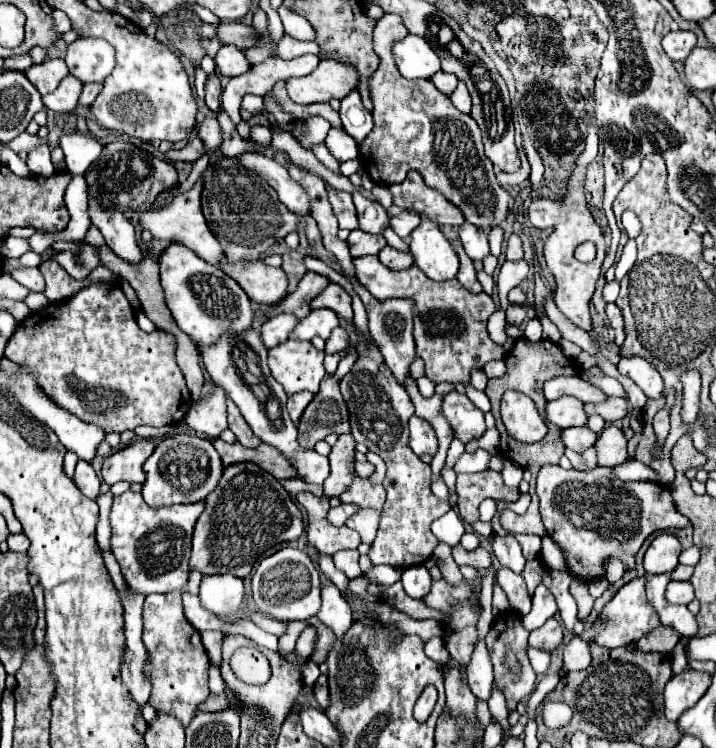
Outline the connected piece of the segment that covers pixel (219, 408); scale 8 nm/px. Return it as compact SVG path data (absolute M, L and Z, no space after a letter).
M214 385L214 393L202 405L192 405L192 409L186 413L186 423L190 429L208 439L220 437L220 433L228 427L224 389Z

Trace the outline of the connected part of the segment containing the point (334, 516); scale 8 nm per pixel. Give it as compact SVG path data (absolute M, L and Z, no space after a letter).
M340 503L338 507L330 509L330 513L328 513L328 521L330 521L334 527L342 527L344 521L346 521L352 513L356 513L356 511L358 511L356 505L344 505L344 503Z

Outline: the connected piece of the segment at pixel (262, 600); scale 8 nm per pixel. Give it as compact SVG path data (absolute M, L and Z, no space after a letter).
M286 547L260 561L252 575L252 597L264 615L278 621L304 621L320 611L320 573L308 553Z

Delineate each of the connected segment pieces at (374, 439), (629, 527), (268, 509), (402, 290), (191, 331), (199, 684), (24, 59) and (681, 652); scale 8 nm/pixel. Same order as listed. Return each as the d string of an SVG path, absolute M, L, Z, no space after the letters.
M358 329L356 333L366 339L368 353L360 357L348 375L340 381L342 397L350 409L352 437L364 443L370 451L378 453L386 463L384 489L388 491L378 535L368 551L372 565L390 565L396 569L406 569L412 565L422 565L432 557L438 539L430 531L430 523L442 517L450 505L438 499L430 489L430 465L422 463L418 455L408 447L408 419L414 415L414 405L406 389L388 371L382 355L372 347L368 337Z
M546 465L538 473L536 493L540 497L540 515L546 533L562 547L570 573L588 579L602 577L606 557L620 557L626 569L632 569L634 557L648 535L654 531L670 533L690 523L674 509L666 485L620 481L612 467L594 467L586 473Z
M254 463L230 465L224 469L216 489L206 497L206 507L196 521L190 571L200 571L202 575L232 573L244 579L266 549L284 541L296 541L302 531L302 513L280 481Z
M356 257L354 271L358 281L380 301L392 297L410 297L416 303L414 313L414 339L416 353L424 359L426 377L438 383L466 383L470 381L470 369L482 367L492 359L504 359L506 351L492 343L486 331L488 317L496 311L496 305L486 293L470 293L456 279L432 281L418 267L394 273L386 269L378 257Z
M170 243L160 255L160 281L164 299L176 325L202 347L210 347L220 341L222 335L236 335L252 327L254 307L244 289L218 267L200 259L194 251Z
M180 591L166 595L148 595L144 601L144 633L142 641L150 653L150 665L146 671L152 681L150 703L158 713L174 713L186 727L194 717L198 705L206 701L208 689L208 665L210 659L200 641L200 633L192 629L182 611Z
M22 53L22 55L14 55L14 57L6 57L4 59L4 69L6 71L24 71L32 65L30 53Z
M678 642L676 647L674 647L669 657L672 663L673 675L678 675L689 667L684 646L681 642Z

